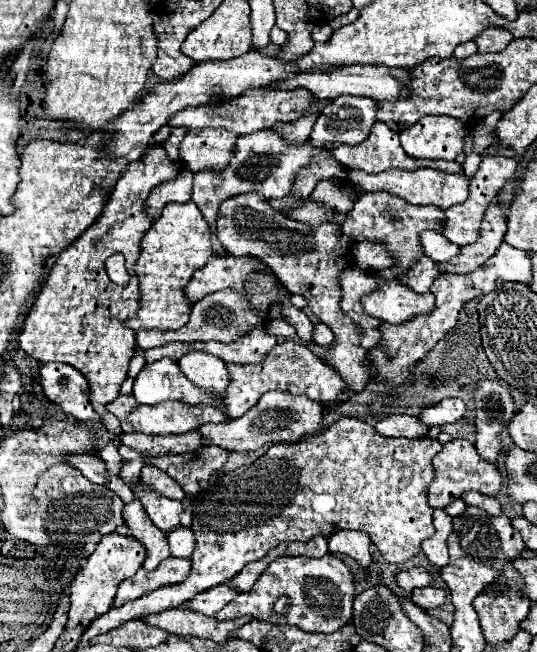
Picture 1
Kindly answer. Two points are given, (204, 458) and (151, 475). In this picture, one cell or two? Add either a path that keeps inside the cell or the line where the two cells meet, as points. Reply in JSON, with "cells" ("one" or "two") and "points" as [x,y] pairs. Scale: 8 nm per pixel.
{"cells":"two","points":[[147,463],[153,464],[160,468],[160,470],[167,472],[168,476],[171,476],[180,484],[182,490],[187,495]]}

